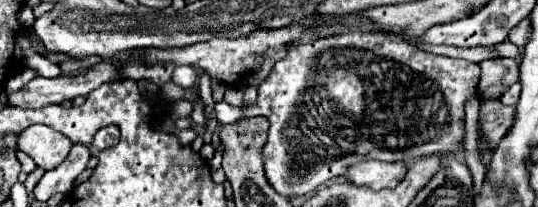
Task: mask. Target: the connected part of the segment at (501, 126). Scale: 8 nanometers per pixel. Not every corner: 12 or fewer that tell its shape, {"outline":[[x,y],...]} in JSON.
{"outline":[[484,100],[480,128],[490,148],[512,128],[516,108]]}

